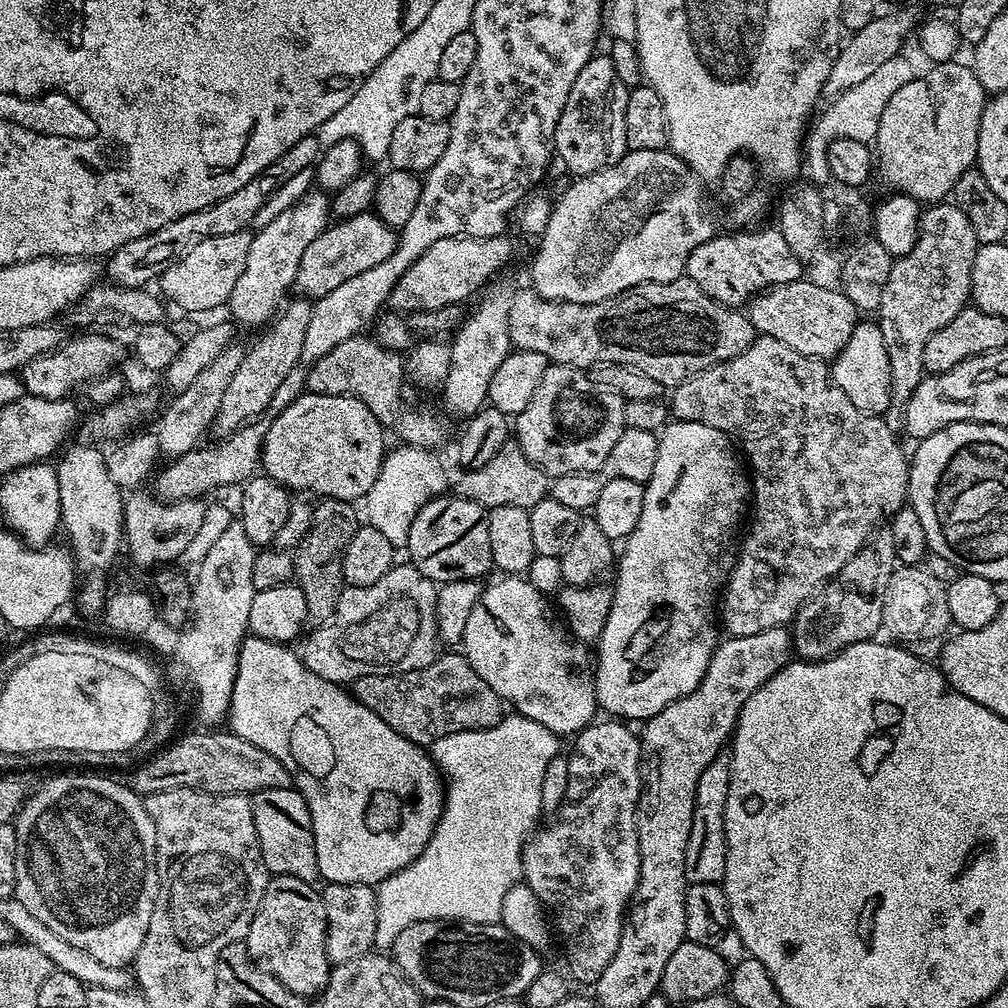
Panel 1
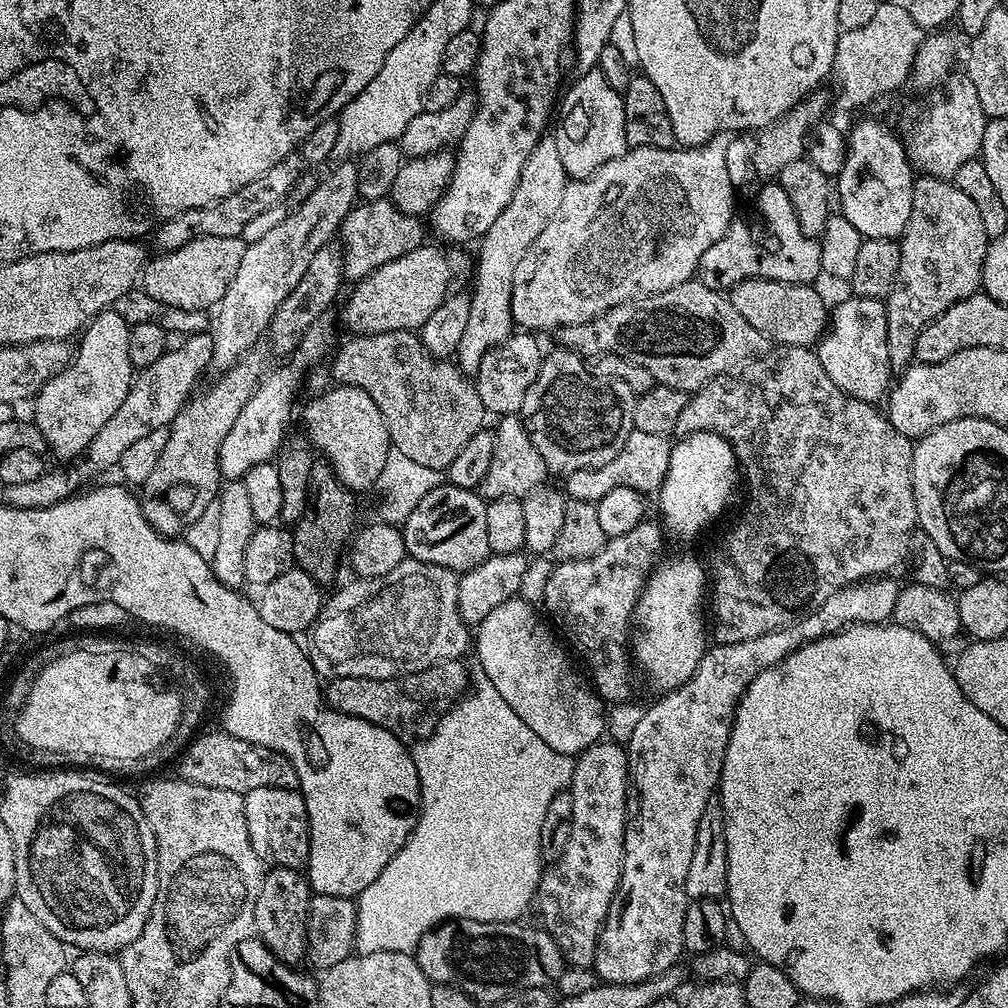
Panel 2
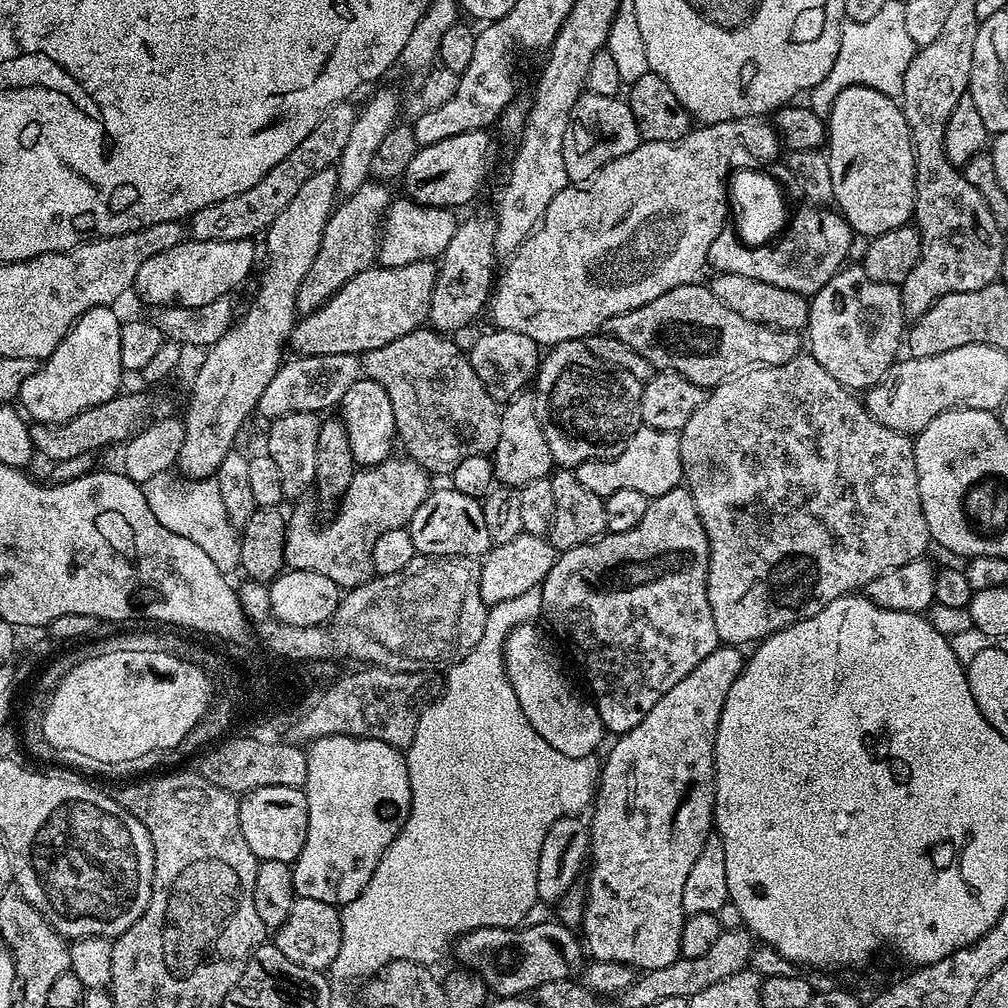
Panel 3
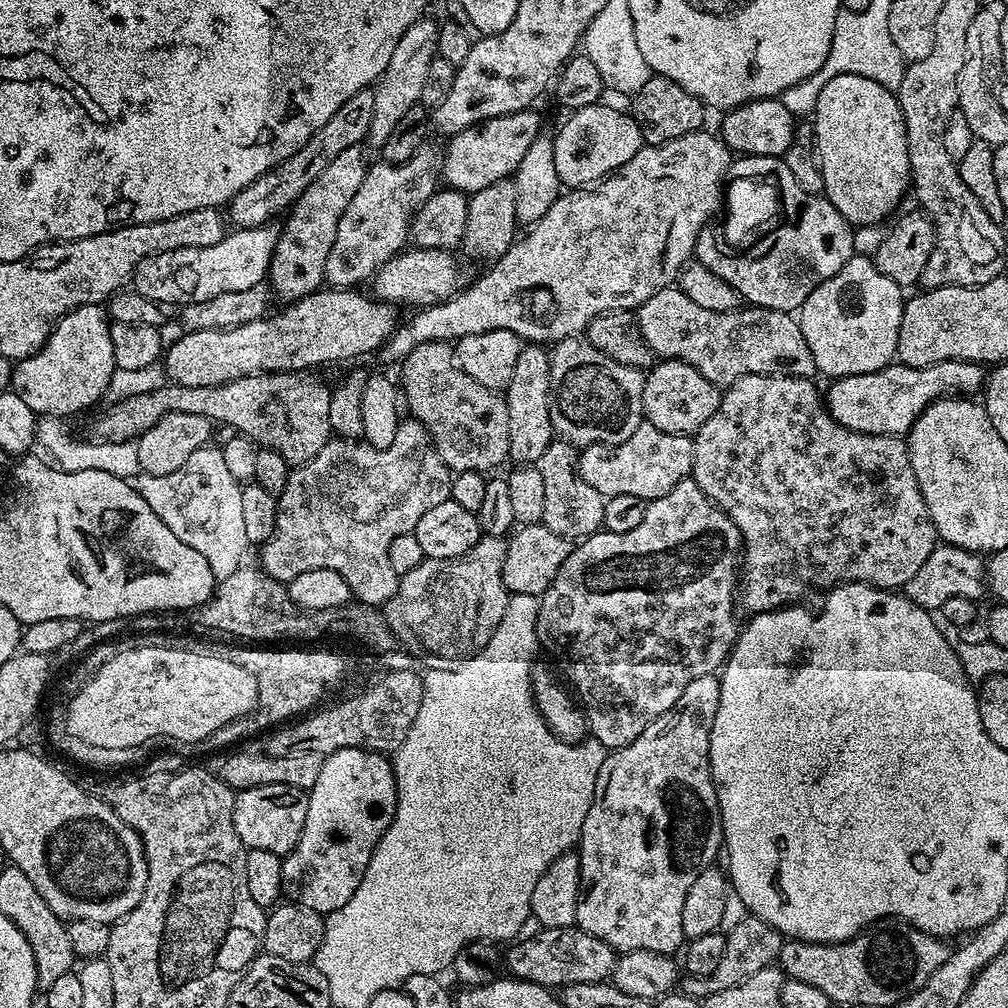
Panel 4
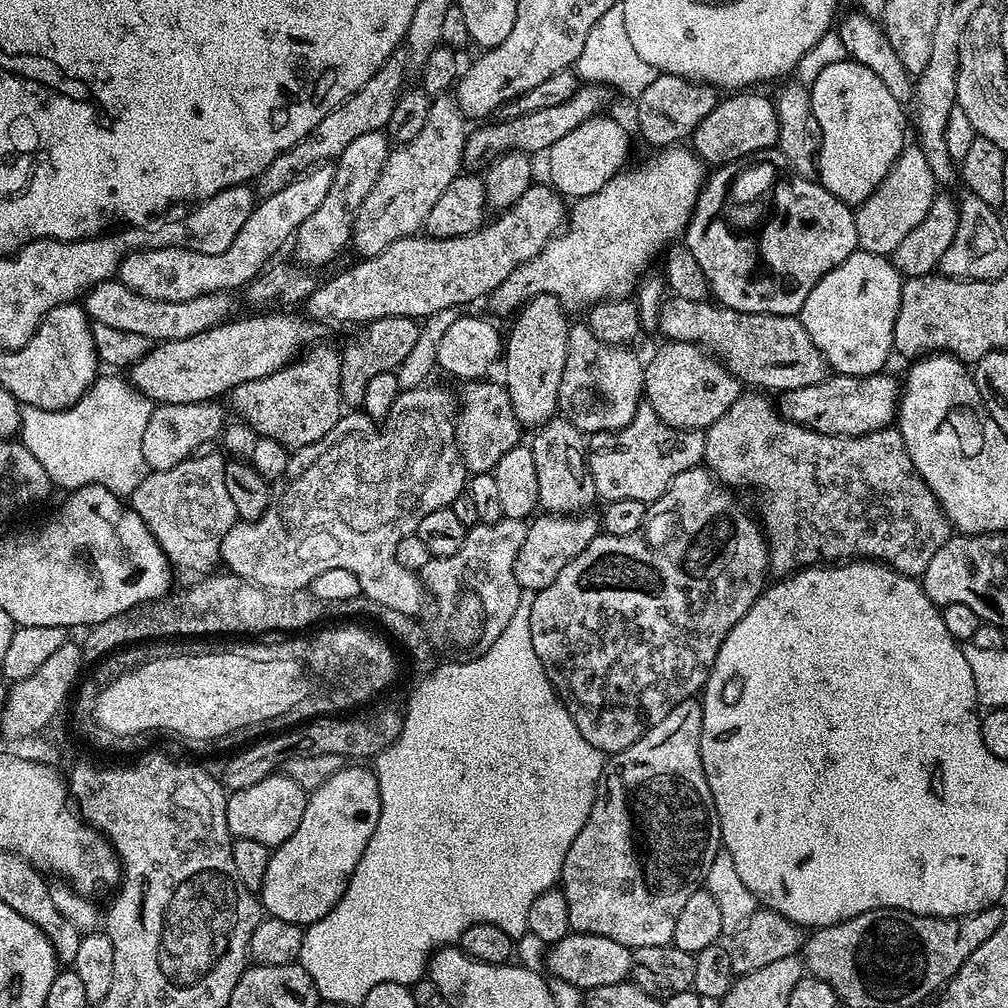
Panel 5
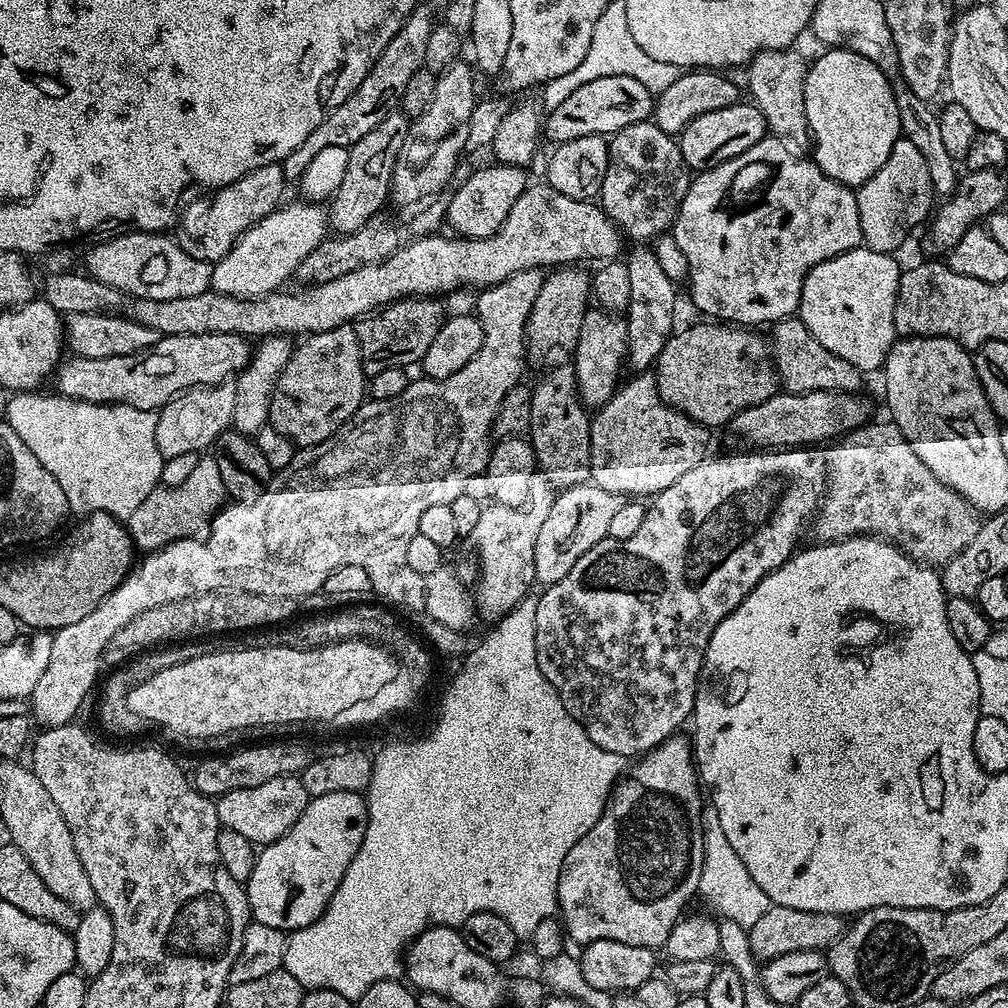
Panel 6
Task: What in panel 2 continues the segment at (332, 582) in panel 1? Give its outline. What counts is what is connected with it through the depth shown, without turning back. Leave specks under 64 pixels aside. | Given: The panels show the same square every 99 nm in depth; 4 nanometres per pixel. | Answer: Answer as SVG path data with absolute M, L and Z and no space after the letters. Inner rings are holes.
M316 462L312 465L312 486L310 489L310 499L308 509L302 514L302 518L297 520L292 532L294 542L295 563L304 572L309 572L316 579L317 584L327 586L336 576L336 563L340 560L340 551L349 547L350 541L357 531L356 524L356 500L357 493L348 488L338 479L336 473L332 471L332 465L327 462Z

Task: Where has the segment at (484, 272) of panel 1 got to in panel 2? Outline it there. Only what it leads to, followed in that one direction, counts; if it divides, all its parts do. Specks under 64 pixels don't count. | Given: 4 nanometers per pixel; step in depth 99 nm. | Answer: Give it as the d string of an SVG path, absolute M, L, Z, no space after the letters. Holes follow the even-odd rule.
M425 242L419 248L386 262L364 279L355 281L352 293L344 304L344 324L349 333L373 336L379 332L407 332L418 330L442 306L442 302L457 287L456 284L470 272L468 256L460 246L441 246ZM437 244L437 245L436 245ZM444 247L444 248L439 248ZM456 284L456 285L455 285Z

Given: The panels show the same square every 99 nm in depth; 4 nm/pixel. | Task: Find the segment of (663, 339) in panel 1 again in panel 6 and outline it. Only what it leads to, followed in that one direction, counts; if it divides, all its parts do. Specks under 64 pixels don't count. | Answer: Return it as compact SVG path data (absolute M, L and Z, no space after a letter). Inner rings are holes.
M799 318L777 320L774 372L779 383L789 392L850 392L859 393L862 373L854 366L826 350Z

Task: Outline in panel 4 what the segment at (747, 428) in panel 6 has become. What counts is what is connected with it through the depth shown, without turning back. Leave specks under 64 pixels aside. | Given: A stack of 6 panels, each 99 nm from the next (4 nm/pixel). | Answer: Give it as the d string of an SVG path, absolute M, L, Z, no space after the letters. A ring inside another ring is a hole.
M947 360L925 368L911 368L899 362L893 362L880 372L858 374L857 376L842 376L831 381L826 388L826 407L828 413L842 426L855 432L865 434L888 435L903 437L914 426L916 419L935 400L947 397L949 394L976 394L984 387L986 372L981 365L972 364L968 360Z

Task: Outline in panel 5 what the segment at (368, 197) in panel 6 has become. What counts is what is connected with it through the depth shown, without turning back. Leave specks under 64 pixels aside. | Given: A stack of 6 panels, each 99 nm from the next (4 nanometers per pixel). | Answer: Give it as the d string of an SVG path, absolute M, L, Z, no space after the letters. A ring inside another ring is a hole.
M383 131L362 134L356 141L350 142L346 150L342 150L339 160L334 164L334 182L330 182L330 191L322 201L322 206L318 206L318 210L314 210L314 214L310 214L310 218L306 218L296 230L294 260L297 265L307 266L309 269L320 268L323 264L330 263L350 244L356 216L370 190L374 190L374 182L378 182L378 174L388 160L389 151L390 141Z

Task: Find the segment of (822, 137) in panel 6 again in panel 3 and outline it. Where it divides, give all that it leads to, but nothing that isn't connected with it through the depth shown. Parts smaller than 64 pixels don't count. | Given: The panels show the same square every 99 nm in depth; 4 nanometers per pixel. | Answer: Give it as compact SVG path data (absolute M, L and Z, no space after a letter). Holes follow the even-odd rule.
M864 86L842 90L826 118L826 155L835 207L857 237L881 236L886 230L905 227L913 219L914 154L904 112L893 97Z

